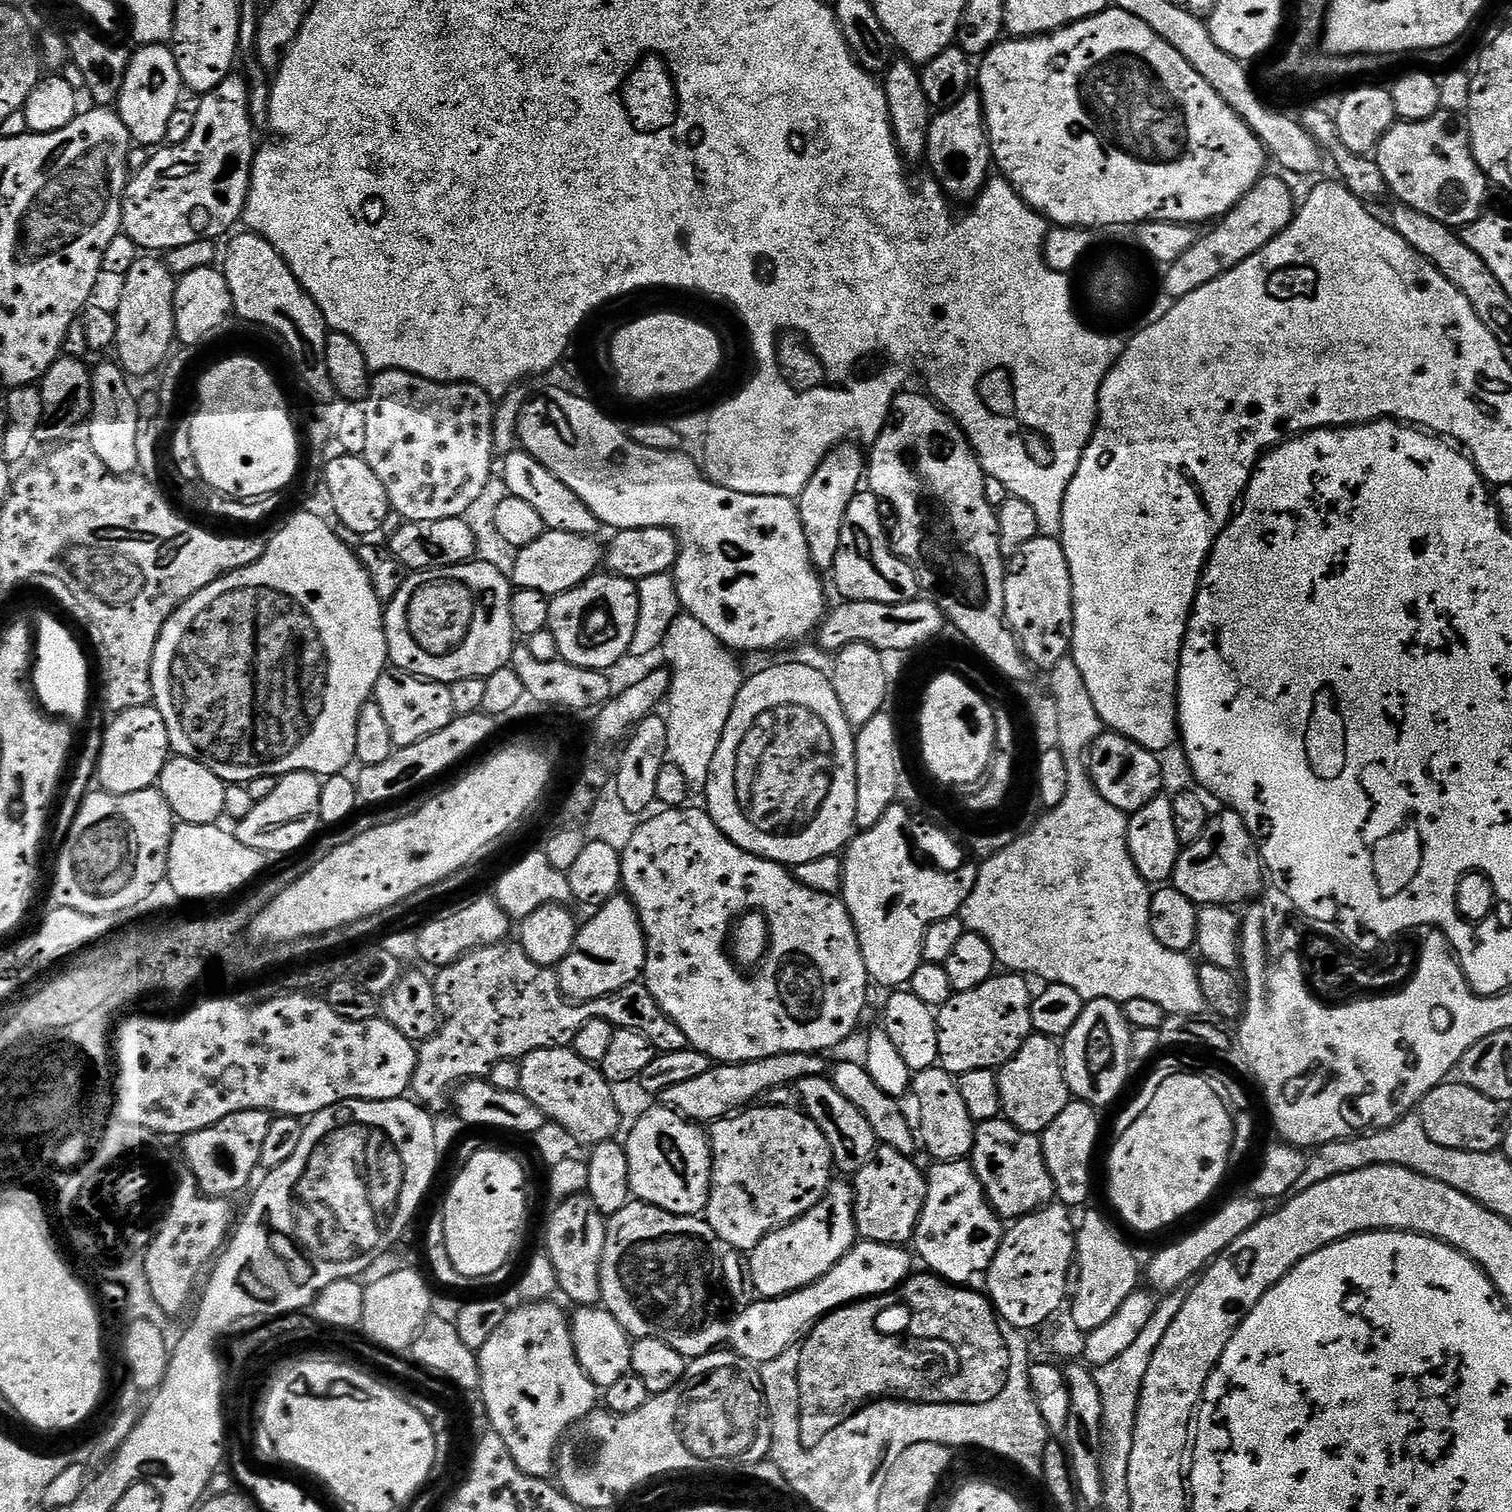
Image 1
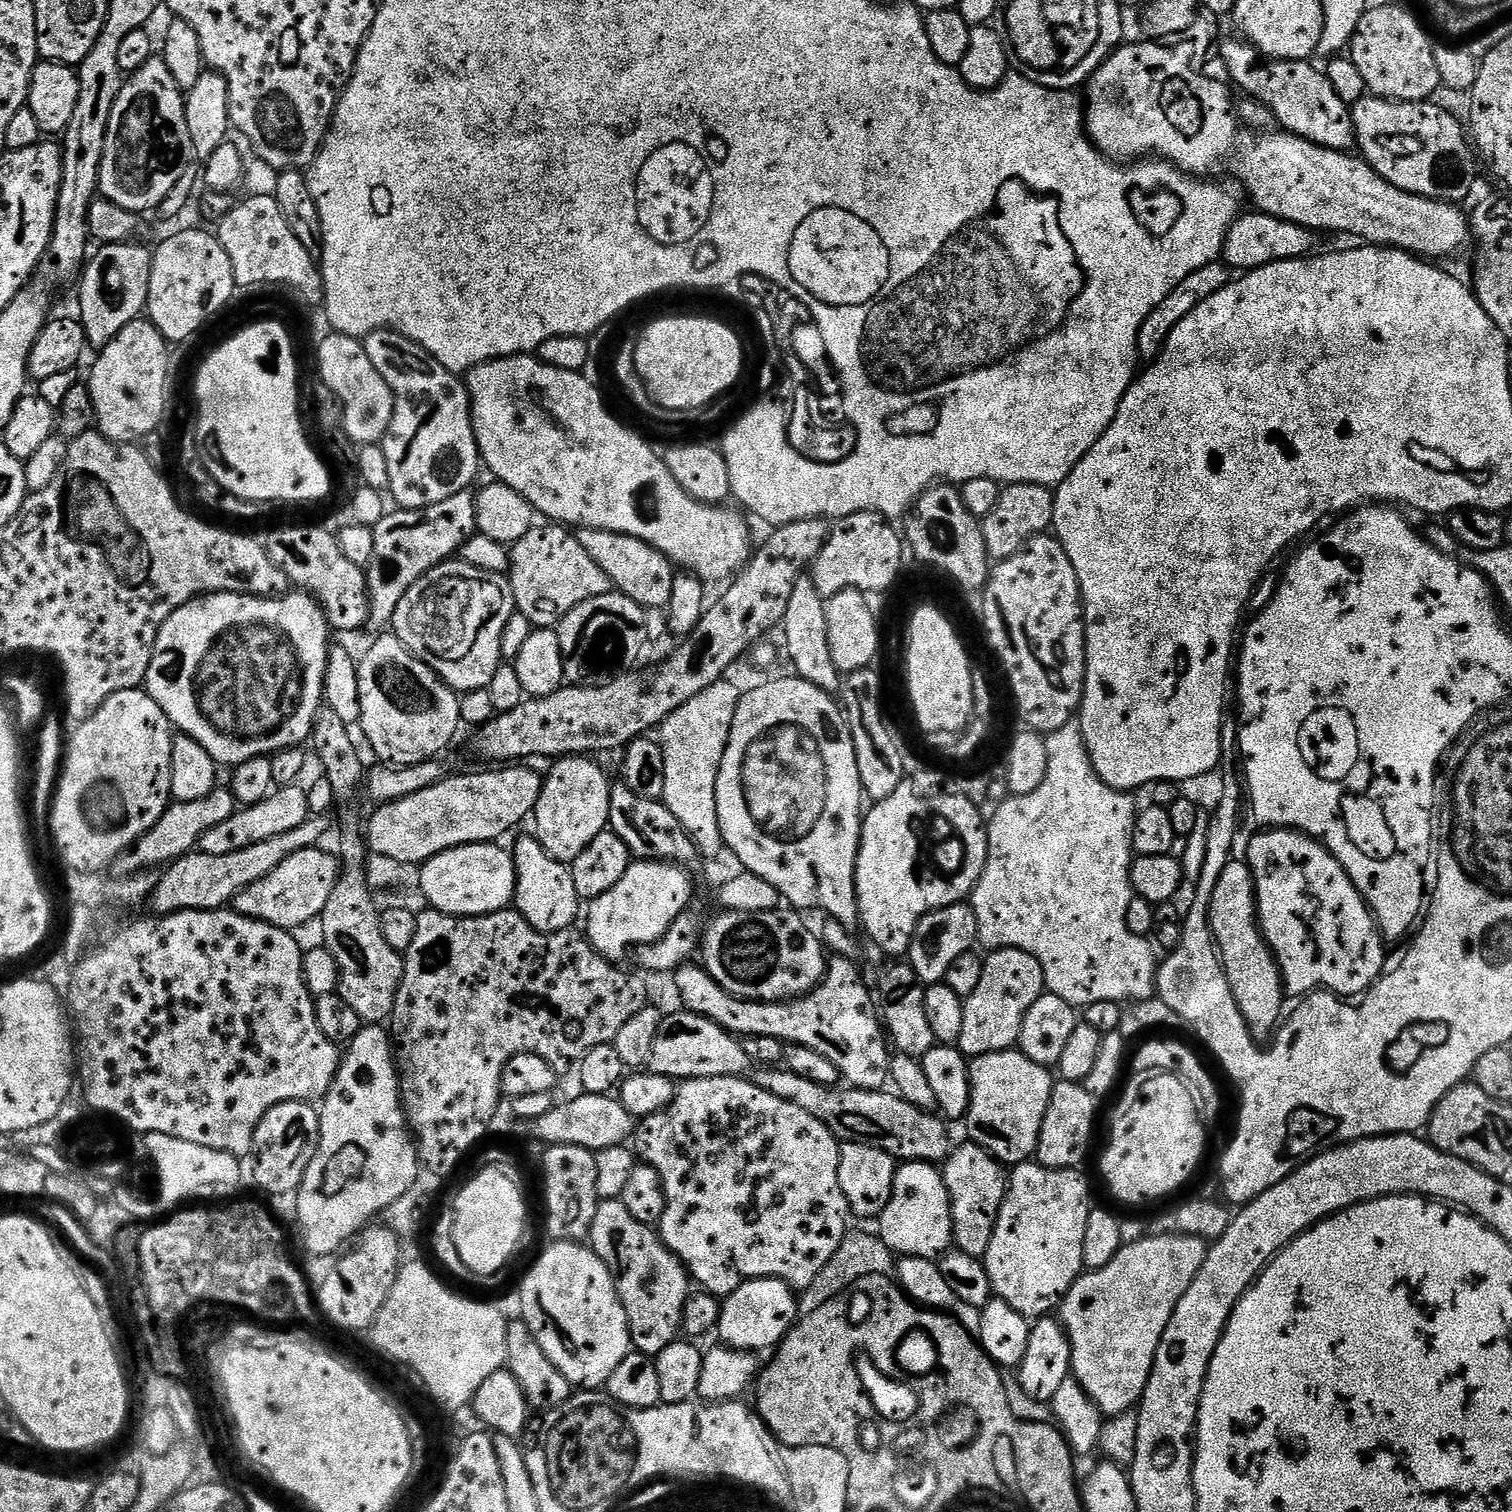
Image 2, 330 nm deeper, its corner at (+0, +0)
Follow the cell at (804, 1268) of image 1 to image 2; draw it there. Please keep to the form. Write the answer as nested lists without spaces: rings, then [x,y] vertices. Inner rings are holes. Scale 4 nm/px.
[[[747,1280],[723,1301],[718,1336],[729,1348],[760,1354],[763,1348],[775,1349],[798,1319],[797,1293],[783,1280]]]

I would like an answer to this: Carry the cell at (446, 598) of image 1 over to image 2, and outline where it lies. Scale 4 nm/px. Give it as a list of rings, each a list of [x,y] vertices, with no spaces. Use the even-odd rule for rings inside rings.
[[[451,560],[432,568],[403,595],[394,610],[390,626],[393,635],[407,646],[416,659],[434,669],[452,691],[463,694],[474,689],[488,688],[502,666],[502,651],[508,659],[505,661],[515,661],[518,650],[522,650],[526,638],[530,638],[533,624],[524,616],[514,614],[515,610],[512,584],[507,575],[478,570],[464,561]]]

